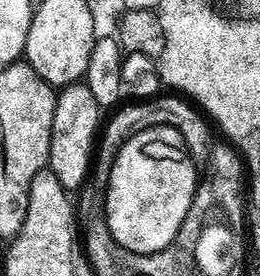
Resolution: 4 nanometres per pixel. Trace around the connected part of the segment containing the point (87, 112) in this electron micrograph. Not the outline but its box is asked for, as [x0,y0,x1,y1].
[48,84,103,192]

